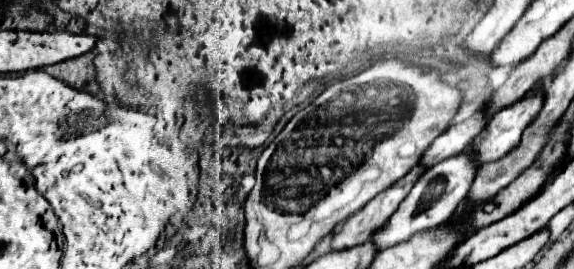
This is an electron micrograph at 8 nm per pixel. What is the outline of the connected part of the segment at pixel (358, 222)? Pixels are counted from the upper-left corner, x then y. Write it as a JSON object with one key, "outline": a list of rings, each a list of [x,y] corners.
{"outline":[[[418,163],[400,181],[390,185],[390,189],[384,189],[382,193],[378,193],[378,197],[368,201],[368,205],[364,205],[358,213],[354,213],[350,219],[346,219],[340,225],[338,233],[332,239],[332,247],[346,249],[346,247],[364,243],[378,225],[386,223],[386,217],[390,217],[390,213],[394,213],[394,209],[398,209],[398,205],[402,203],[402,197],[406,197],[406,193],[410,193],[414,181],[418,181],[418,177],[422,177],[422,173],[426,173],[426,171],[428,169],[422,169],[422,165]]]}

